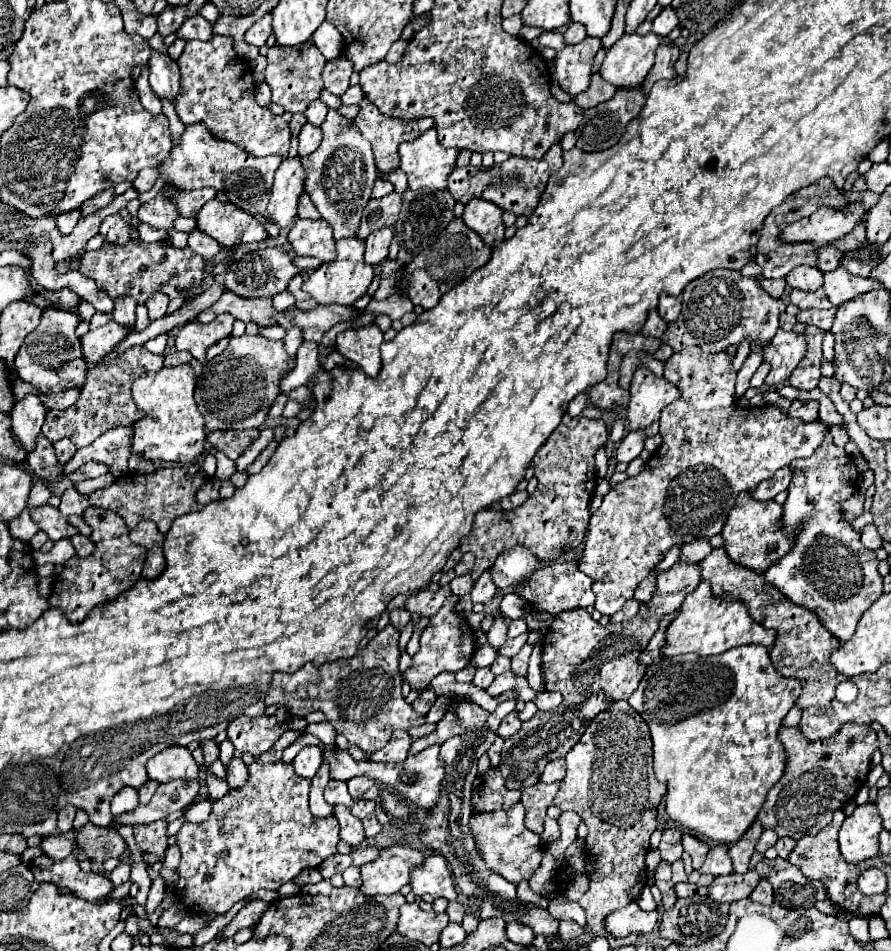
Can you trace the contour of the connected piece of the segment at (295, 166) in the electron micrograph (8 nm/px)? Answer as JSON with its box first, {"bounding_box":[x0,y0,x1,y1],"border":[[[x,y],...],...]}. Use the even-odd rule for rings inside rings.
{"bounding_box":[268,156,306,228],"border":[[[300,156],[284,158],[274,176],[274,186],[270,194],[268,212],[276,220],[280,228],[292,224],[296,220],[296,208],[300,196],[304,194],[306,170],[300,164]]]}

